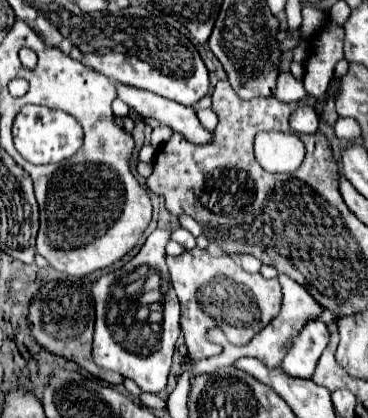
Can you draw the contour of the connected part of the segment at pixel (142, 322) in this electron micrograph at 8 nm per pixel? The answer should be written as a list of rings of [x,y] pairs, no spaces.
[[[155,230],[143,248],[129,260],[123,268],[113,270],[109,274],[103,274],[99,280],[93,282],[91,286],[91,296],[95,302],[95,338],[93,338],[93,360],[97,366],[103,370],[113,370],[123,374],[125,378],[131,378],[133,382],[139,384],[143,392],[161,392],[167,384],[169,368],[173,362],[173,352],[175,352],[175,342],[181,334],[179,328],[179,302],[175,296],[175,290],[171,286],[169,270],[165,264],[165,244],[169,242],[169,232],[165,230]]]

